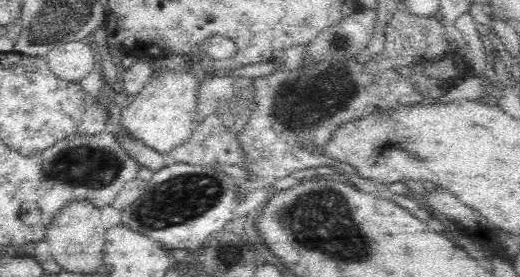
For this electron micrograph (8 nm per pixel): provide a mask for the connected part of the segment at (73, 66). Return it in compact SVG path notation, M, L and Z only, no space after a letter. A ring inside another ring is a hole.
M80 41L57 44L45 56L53 74L68 81L80 82L98 66L98 53L94 45Z

